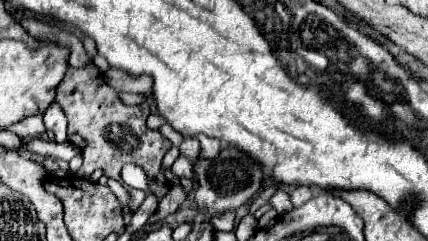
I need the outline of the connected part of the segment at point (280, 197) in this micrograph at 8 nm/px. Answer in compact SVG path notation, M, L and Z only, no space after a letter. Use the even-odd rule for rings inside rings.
M278 190L278 192L268 200L268 204L270 204L270 206L274 206L274 208L278 210L278 214L280 214L280 216L292 210L292 204L290 204L290 200L288 200L288 194L286 194L286 192L282 192L282 190Z

